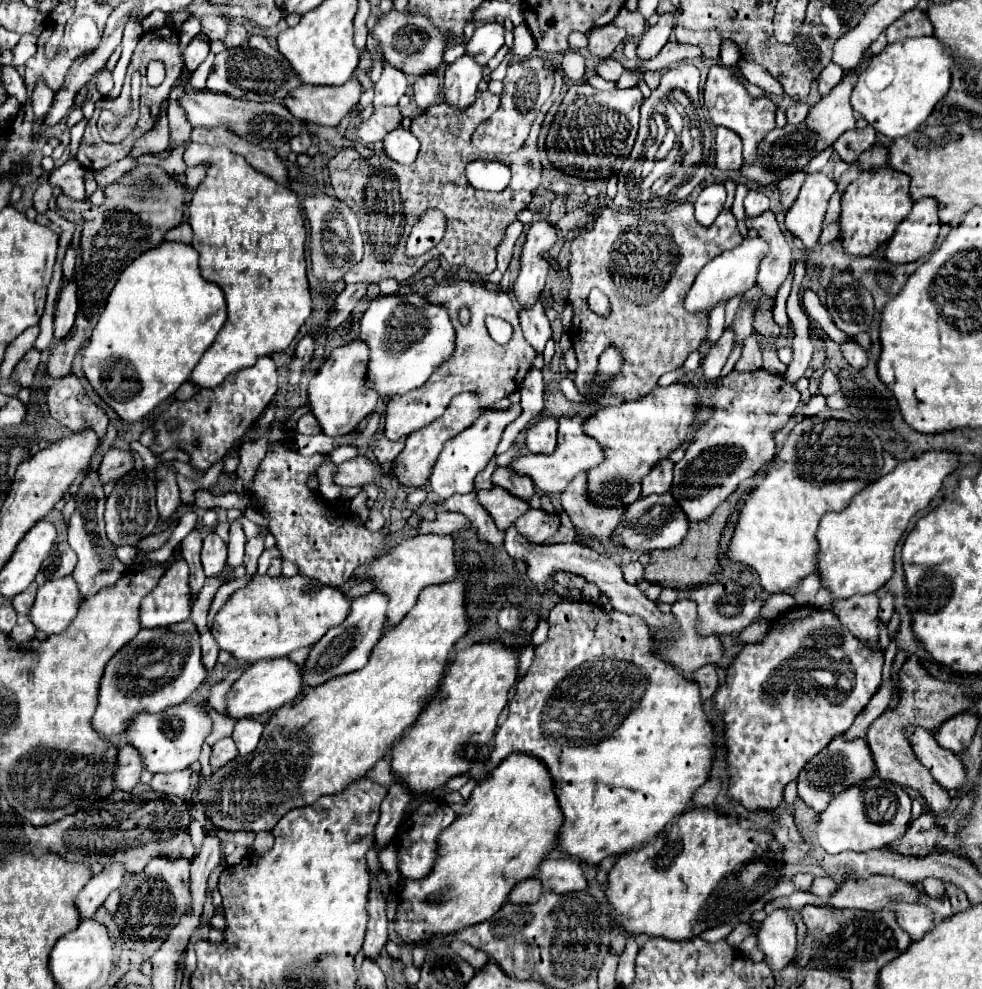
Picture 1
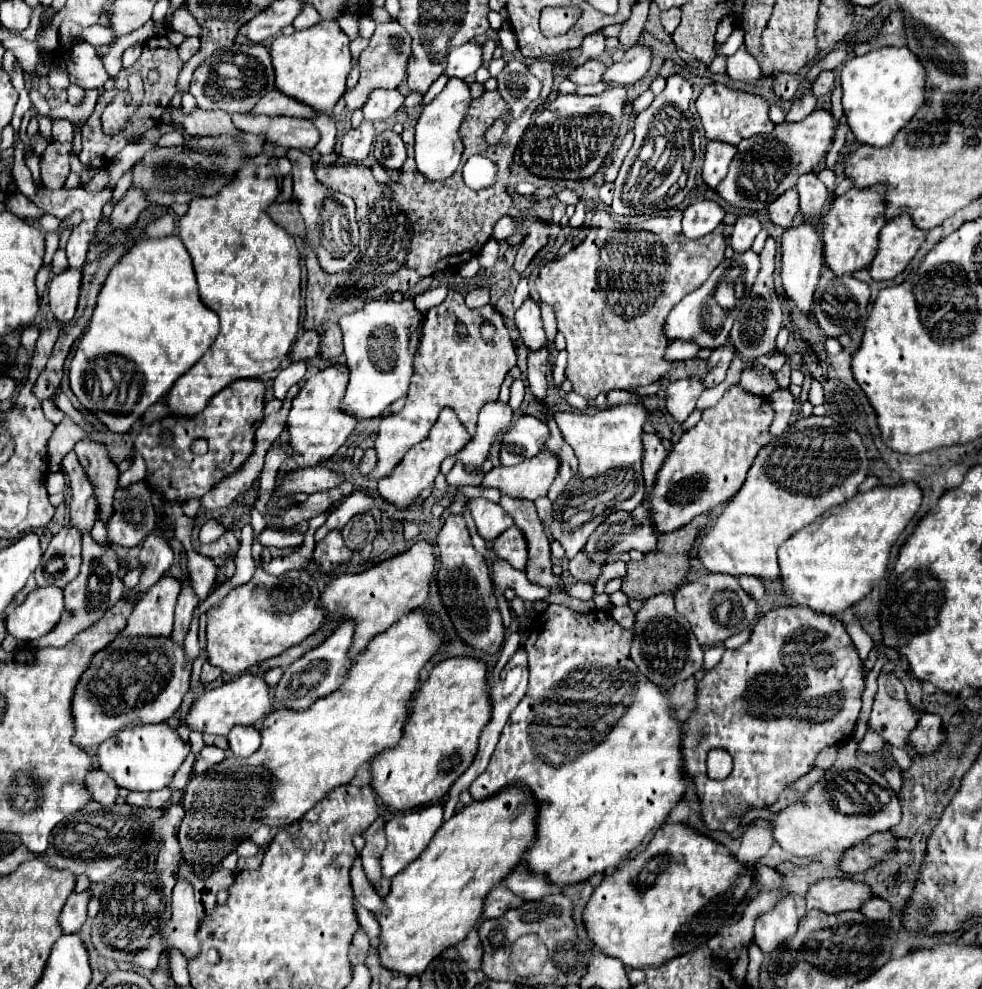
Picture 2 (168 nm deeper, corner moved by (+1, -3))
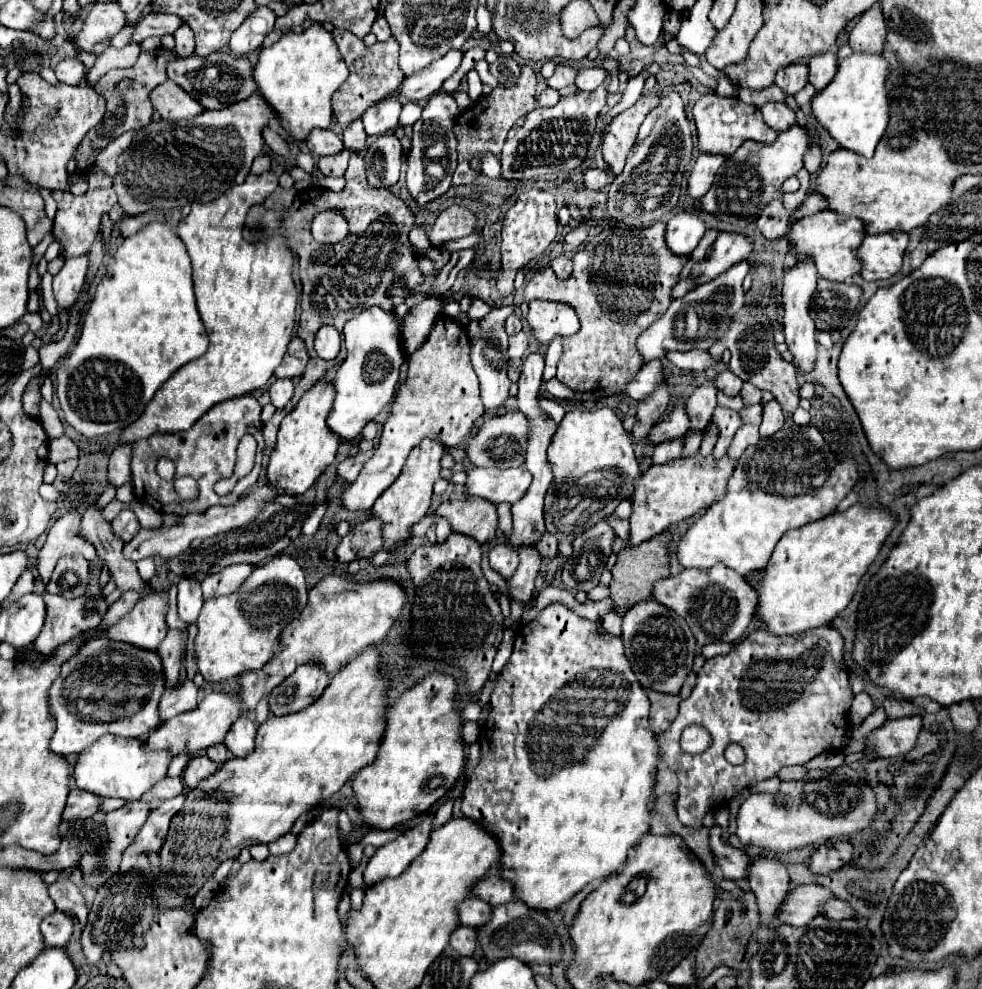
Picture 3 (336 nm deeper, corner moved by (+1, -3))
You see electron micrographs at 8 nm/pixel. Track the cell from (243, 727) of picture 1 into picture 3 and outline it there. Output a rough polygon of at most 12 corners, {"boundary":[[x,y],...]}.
{"boundary":[[241,715],[223,745],[233,757],[253,751],[257,725]]}

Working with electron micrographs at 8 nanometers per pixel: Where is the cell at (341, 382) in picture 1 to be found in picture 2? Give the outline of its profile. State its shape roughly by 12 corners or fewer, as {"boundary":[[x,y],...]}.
{"boundary":[[345,365],[313,373],[287,427],[299,467],[329,459],[357,419],[339,409]]}

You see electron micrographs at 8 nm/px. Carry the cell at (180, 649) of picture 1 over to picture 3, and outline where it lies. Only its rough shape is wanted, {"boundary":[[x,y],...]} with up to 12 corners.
{"boundary":[[93,637],[49,689],[49,749],[159,727],[157,653]]}

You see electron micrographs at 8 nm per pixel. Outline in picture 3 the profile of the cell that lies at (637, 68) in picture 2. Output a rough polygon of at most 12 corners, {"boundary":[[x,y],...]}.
{"boundary":[[579,69],[575,87],[595,91],[607,79],[605,69]]}

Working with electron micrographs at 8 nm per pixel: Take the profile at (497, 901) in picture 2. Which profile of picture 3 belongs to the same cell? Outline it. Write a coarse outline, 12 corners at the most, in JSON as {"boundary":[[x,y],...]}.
{"boundary":[[477,897],[457,905],[461,925],[477,929],[491,917],[491,905]]}

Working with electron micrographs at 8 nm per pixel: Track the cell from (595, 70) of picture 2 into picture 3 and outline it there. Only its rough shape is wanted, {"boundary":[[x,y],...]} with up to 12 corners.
{"boundary":[[557,65],[547,87],[561,89],[573,85],[577,69]]}

